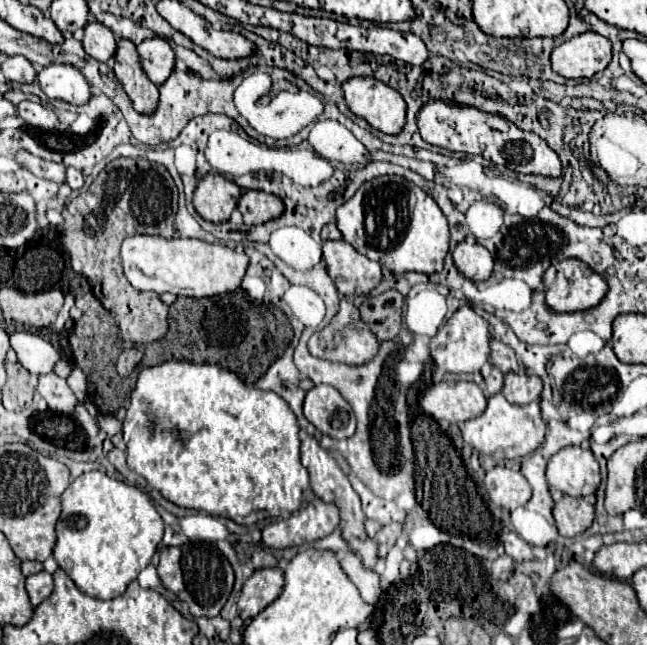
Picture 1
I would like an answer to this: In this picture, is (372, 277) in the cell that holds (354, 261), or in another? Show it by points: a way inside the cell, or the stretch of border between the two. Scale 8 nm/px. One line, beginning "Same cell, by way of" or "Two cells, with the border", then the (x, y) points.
Same cell, by way of (367, 265)

